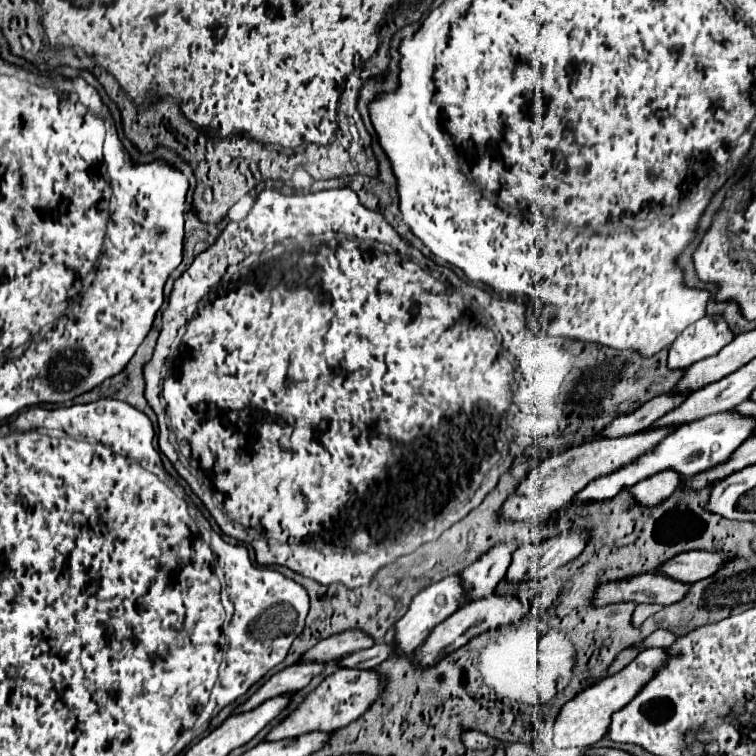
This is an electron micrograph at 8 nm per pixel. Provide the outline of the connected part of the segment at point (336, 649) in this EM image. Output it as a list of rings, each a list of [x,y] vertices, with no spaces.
[[[348,630],[336,636],[330,636],[328,640],[318,642],[314,648],[306,650],[300,658],[300,662],[320,662],[320,664],[328,664],[332,660],[338,660],[340,656],[352,654],[356,650],[362,648],[370,648],[374,644],[374,640],[370,636],[366,636],[360,630]]]

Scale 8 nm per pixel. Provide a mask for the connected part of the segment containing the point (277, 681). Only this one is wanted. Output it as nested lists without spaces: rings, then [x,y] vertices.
[[[288,666],[282,672],[274,674],[270,680],[266,680],[244,704],[240,704],[238,708],[234,708],[232,714],[242,714],[242,712],[250,712],[254,708],[258,708],[262,702],[282,696],[282,694],[290,694],[296,692],[300,688],[304,688],[316,674],[320,674],[324,670],[324,666]]]

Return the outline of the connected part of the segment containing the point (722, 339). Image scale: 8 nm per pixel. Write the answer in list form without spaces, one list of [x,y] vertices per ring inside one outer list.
[[[704,316],[690,324],[670,346],[668,368],[686,370],[694,362],[718,354],[734,336],[718,316]]]

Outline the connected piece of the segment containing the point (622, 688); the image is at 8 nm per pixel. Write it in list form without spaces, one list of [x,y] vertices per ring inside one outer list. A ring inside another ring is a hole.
[[[646,648],[642,650],[622,672],[614,674],[614,676],[606,676],[600,682],[596,682],[594,686],[582,690],[580,694],[576,694],[570,702],[566,702],[556,718],[554,724],[554,746],[558,748],[586,748],[596,744],[608,730],[610,726],[610,718],[612,714],[626,706],[626,702],[630,702],[630,698],[634,698],[634,694],[638,694],[638,690],[650,680],[650,674],[654,674],[654,670],[666,662],[666,652],[662,648]]]

